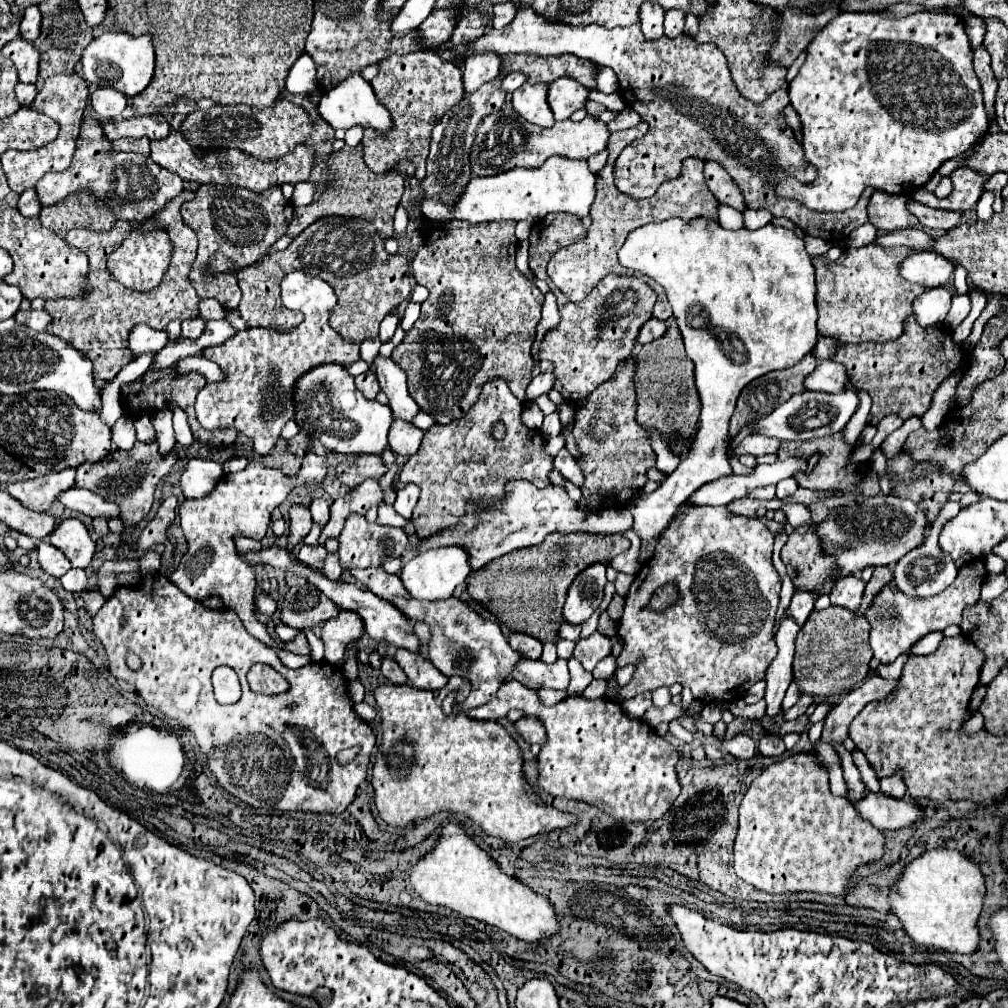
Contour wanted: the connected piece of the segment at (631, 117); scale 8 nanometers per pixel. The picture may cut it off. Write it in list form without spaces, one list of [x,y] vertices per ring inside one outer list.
[[[624,108],[624,110],[620,112],[620,116],[608,124],[608,128],[610,128],[610,132],[616,132],[616,130],[632,128],[632,126],[636,126],[638,122],[640,122],[640,116],[638,116],[636,112],[632,112],[630,108]]]

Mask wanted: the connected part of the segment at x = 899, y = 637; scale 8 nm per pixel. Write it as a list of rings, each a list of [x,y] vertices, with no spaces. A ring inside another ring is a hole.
[[[966,564],[960,568],[956,582],[950,584],[948,590],[944,590],[938,596],[924,598],[924,600],[912,600],[912,598],[904,596],[892,582],[888,586],[884,586],[866,612],[866,620],[872,626],[870,646],[872,646],[872,652],[876,654],[874,658],[878,658],[882,664],[890,664],[922,636],[926,636],[934,630],[944,630],[950,624],[960,624],[962,610],[970,604],[976,604],[980,598],[982,578],[986,578],[986,568],[976,570],[976,564]]]

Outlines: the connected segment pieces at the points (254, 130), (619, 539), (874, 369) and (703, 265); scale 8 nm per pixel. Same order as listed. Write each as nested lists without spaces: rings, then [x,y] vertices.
[[[276,100],[278,106],[274,108],[264,108],[264,110],[258,110],[258,108],[250,108],[250,106],[214,106],[210,110],[194,110],[194,112],[188,112],[184,122],[182,122],[182,132],[186,134],[186,140],[190,142],[192,150],[198,152],[198,154],[206,154],[210,150],[226,150],[226,148],[238,148],[254,158],[260,158],[260,160],[276,160],[280,156],[284,156],[286,152],[290,152],[296,144],[300,142],[306,142],[314,130],[314,126],[310,124],[308,120],[308,114],[298,108],[296,104],[288,102],[288,100]]]
[[[550,534],[542,544],[520,548],[494,562],[488,562],[482,570],[476,570],[468,578],[468,594],[472,600],[480,602],[486,610],[494,612],[510,632],[520,632],[538,638],[540,642],[558,642],[558,622],[562,618],[562,606],[566,590],[574,576],[594,562],[612,560],[618,550],[626,552],[630,540],[619,534]]]
[[[914,314],[906,320],[900,338],[888,344],[838,344],[832,360],[846,368],[846,376],[856,390],[866,390],[872,398],[868,424],[876,426],[886,414],[900,414],[902,420],[910,416],[922,418],[932,404],[936,388],[954,372],[968,368],[968,354],[960,344],[952,340],[952,328],[948,324],[922,328]]]
[[[706,218],[692,220],[690,224],[686,224],[684,220],[649,223],[630,232],[618,256],[624,268],[638,270],[664,286],[686,344],[686,354],[694,362],[696,388],[702,400],[700,430],[690,446],[692,450],[688,450],[680,466],[664,480],[658,490],[650,494],[638,492],[634,500],[626,502],[626,508],[634,516],[632,528],[642,538],[640,560],[646,562],[654,552],[658,536],[666,530],[676,510],[688,500],[688,496],[706,482],[734,474],[728,462],[728,422],[742,388],[754,378],[764,376],[772,370],[792,368],[814,350],[814,344],[818,340],[816,282],[810,256],[804,250],[804,242],[792,230],[772,224],[754,232],[746,228],[732,232],[724,230],[718,222],[710,222]]]

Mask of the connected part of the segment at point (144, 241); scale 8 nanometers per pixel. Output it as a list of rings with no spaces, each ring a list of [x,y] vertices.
[[[132,230],[124,244],[114,250],[114,254],[110,254],[108,258],[108,268],[112,272],[112,276],[122,282],[124,286],[132,288],[132,290],[152,290],[160,284],[162,276],[168,270],[172,258],[172,246],[168,240],[168,234],[142,234],[138,230]]]

